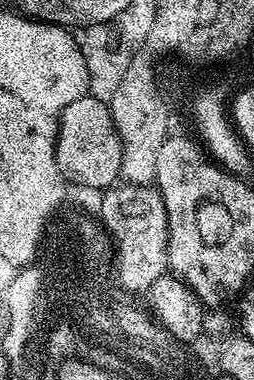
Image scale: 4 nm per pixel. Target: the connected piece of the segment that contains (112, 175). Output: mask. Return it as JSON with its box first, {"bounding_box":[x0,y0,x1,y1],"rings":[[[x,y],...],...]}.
{"bounding_box":[55,94,121,191],"rings":[[[84,94],[60,114],[56,133],[55,159],[59,173],[67,184],[86,189],[103,191],[119,180],[121,171],[121,143],[113,126],[109,104],[100,101],[93,94]]]}

